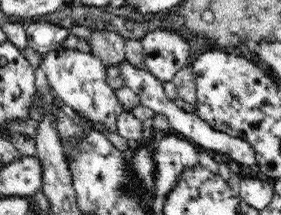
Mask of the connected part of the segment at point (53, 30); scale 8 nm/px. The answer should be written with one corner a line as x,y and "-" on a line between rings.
50,21
31,22
26,27
25,32
29,41
29,47
43,55
60,48
62,40
68,37
66,29

